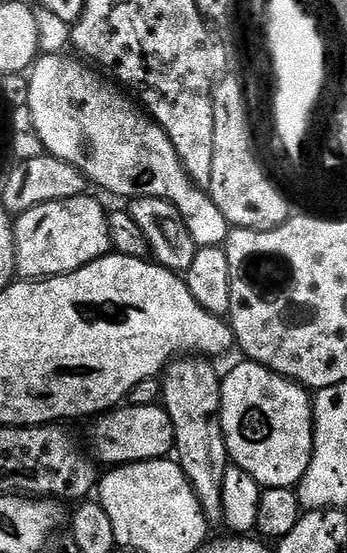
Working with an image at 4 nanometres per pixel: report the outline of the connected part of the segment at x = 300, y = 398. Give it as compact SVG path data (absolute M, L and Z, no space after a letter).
M244 359L241 362L228 374L225 372L220 383L220 422L231 464L250 474L265 490L291 490L299 486L312 462L313 398L303 385L287 381L253 361Z

